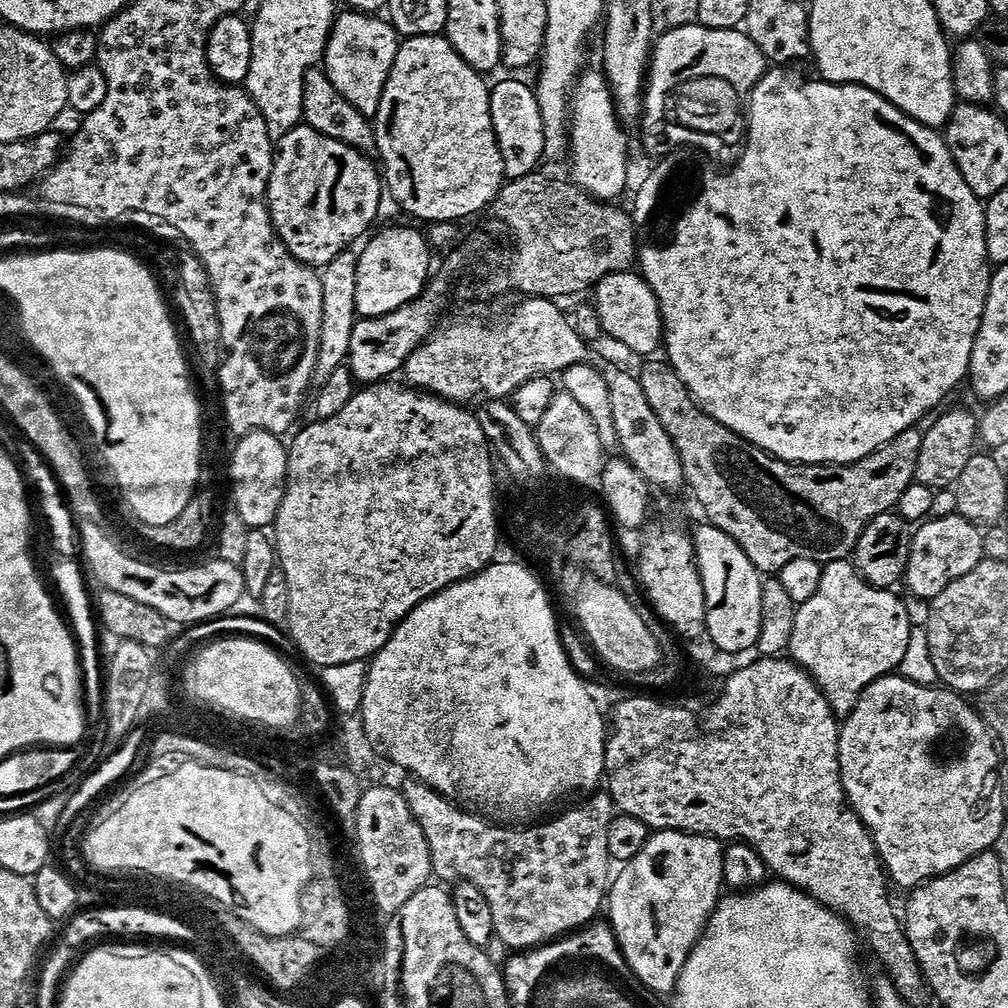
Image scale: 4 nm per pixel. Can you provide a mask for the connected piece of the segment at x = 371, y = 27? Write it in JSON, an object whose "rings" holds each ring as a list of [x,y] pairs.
{"rings":[[[344,10],[335,17],[328,44],[322,57],[323,71],[333,84],[334,90],[369,118],[375,117],[382,102],[390,70],[398,58],[401,37],[387,19],[367,12]]]}

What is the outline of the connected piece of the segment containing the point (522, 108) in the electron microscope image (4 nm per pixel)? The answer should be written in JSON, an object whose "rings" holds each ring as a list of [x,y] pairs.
{"rings":[[[504,80],[501,84],[493,83],[490,91],[490,114],[496,141],[502,154],[502,166],[508,180],[517,180],[531,176],[537,171],[540,159],[546,156],[544,139],[544,119],[539,100],[531,87],[520,80]]]}

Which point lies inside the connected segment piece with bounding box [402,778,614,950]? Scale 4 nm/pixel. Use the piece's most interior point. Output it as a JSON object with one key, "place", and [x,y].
{"place":[544,883]}

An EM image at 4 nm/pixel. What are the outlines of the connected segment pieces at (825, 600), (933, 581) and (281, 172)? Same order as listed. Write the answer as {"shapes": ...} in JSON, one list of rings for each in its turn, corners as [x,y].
{"shapes":[[[[851,559],[835,560],[823,565],[823,570],[822,582],[818,582],[814,598],[795,609],[794,630],[786,652],[816,681],[837,717],[847,718],[871,684],[899,669],[902,658],[906,658],[906,646],[910,646],[913,626],[905,601],[896,597],[895,591],[884,591],[867,584],[856,572]]],[[[957,514],[923,521],[912,532],[909,546],[909,562],[903,577],[903,583],[908,584],[908,592],[927,602],[938,598],[950,582],[958,582],[958,578],[970,574],[974,566],[984,561],[983,538],[984,532],[977,525]]],[[[307,126],[290,130],[275,145],[266,203],[268,213],[272,216],[272,227],[295,260],[309,266],[328,265],[338,254],[349,251],[359,236],[367,237],[373,231],[372,223],[380,216],[382,176],[377,165],[372,165],[368,160],[371,159],[365,153],[334,138],[326,138],[318,134],[318,130]]]]}

